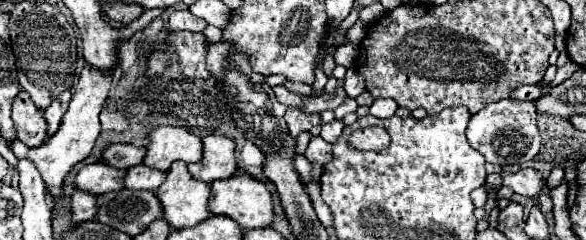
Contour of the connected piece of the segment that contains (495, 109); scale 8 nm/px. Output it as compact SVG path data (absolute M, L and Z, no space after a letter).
M502 99L490 103L480 113L472 115L468 129L466 129L468 143L480 151L488 163L494 165L520 165L534 159L540 151L542 139L536 127L536 105L534 101L516 101L516 99Z

